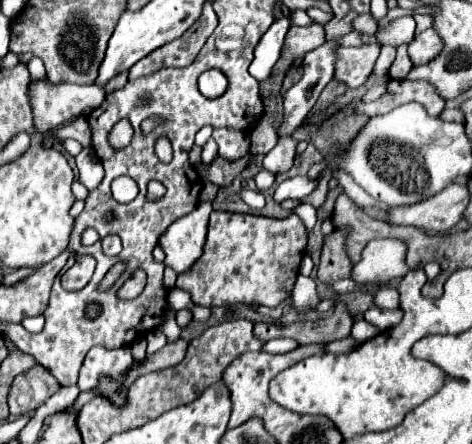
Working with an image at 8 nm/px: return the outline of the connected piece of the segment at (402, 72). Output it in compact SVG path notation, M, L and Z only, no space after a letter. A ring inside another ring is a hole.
M402 44L397 48L395 60L389 70L393 79L404 79L413 67L407 54L407 47L407 44Z

